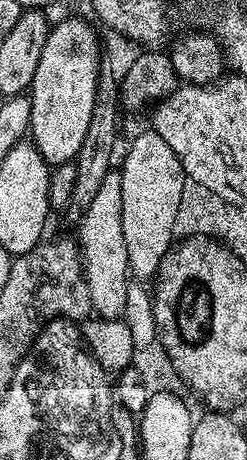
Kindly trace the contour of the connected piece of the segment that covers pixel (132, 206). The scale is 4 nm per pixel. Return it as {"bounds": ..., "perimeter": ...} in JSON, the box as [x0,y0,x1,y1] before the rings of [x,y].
{"bounds":[119,132,181,279],"perimeter":[[[152,132],[139,135],[130,144],[129,151],[125,154],[125,163],[119,167],[123,180],[123,240],[127,240],[127,260],[134,279],[150,276],[155,268],[159,268],[163,253],[169,251],[167,248],[169,226],[172,225],[173,210],[176,209],[177,198],[181,190],[181,174],[165,172],[167,160],[163,158],[173,158],[169,156],[166,143],[167,140],[163,140],[163,136]]]}

